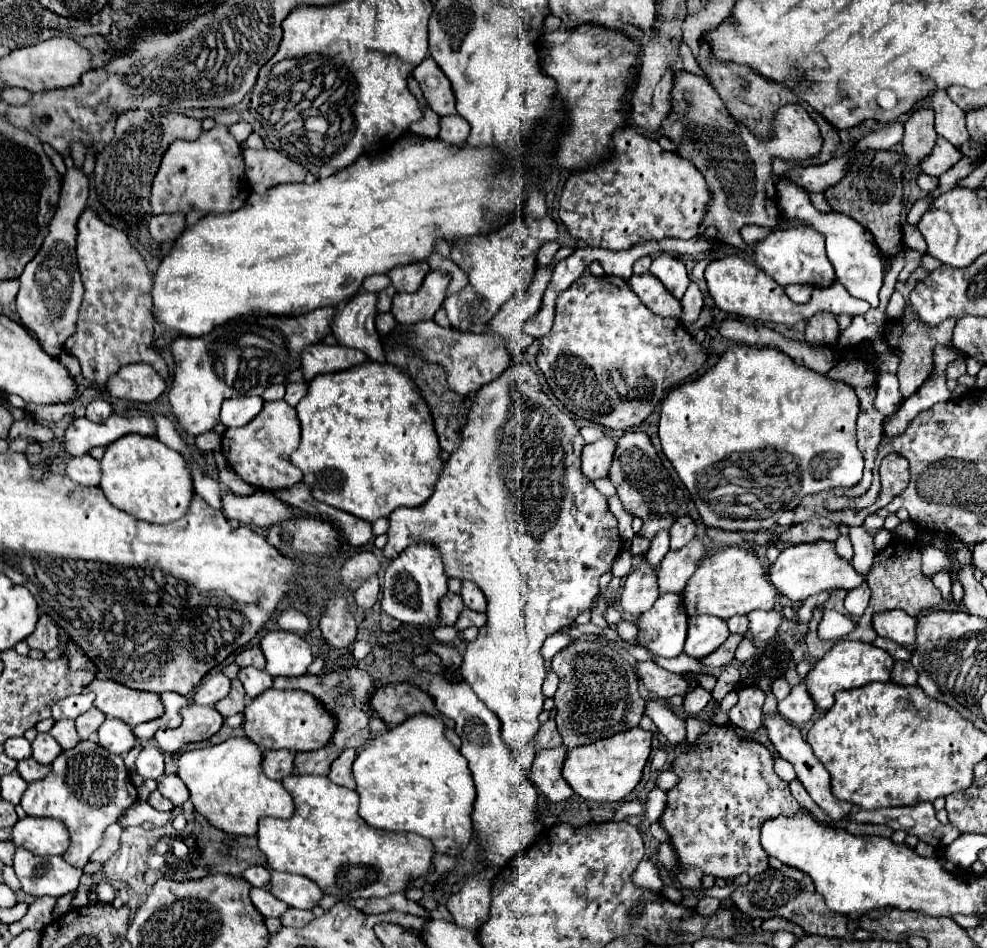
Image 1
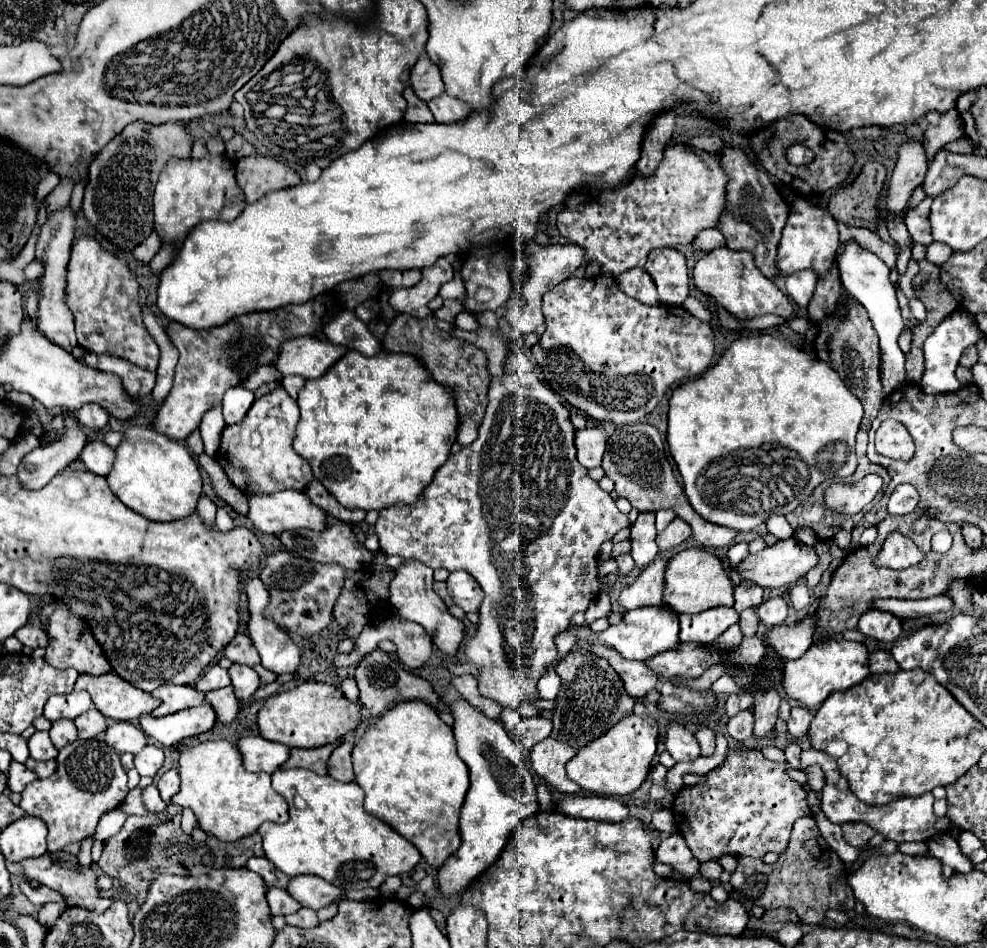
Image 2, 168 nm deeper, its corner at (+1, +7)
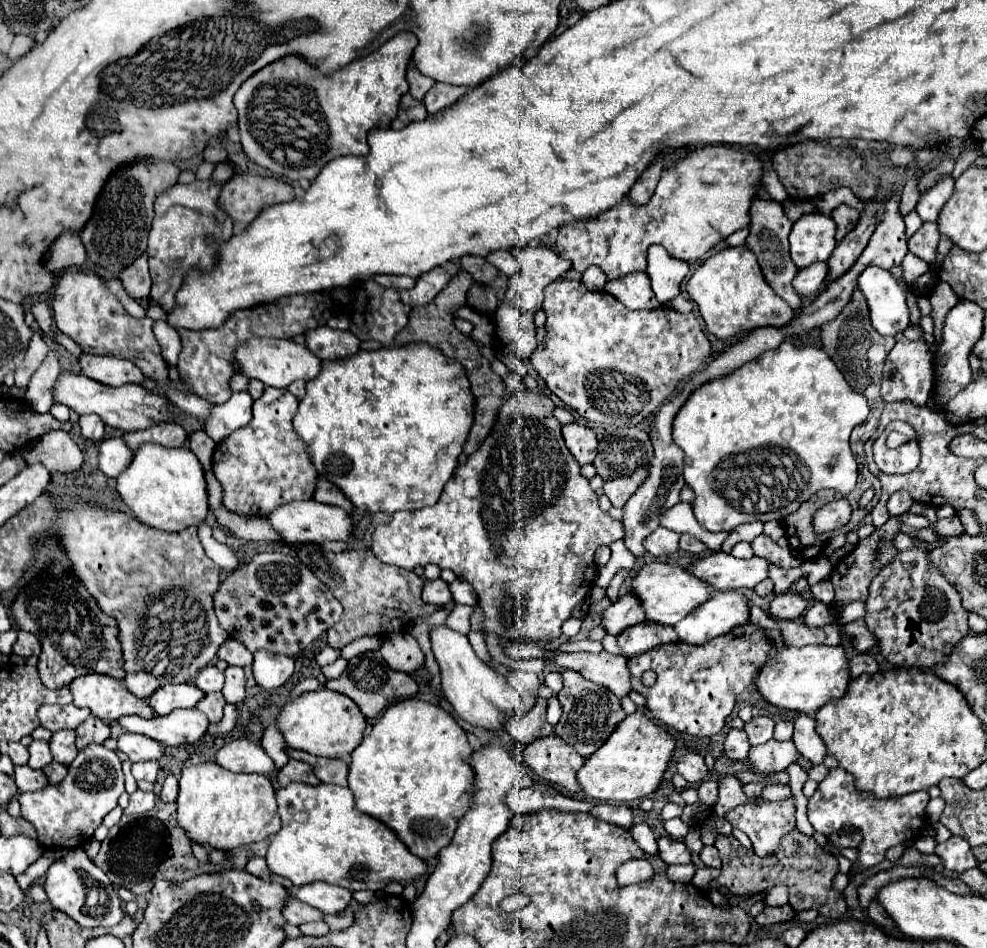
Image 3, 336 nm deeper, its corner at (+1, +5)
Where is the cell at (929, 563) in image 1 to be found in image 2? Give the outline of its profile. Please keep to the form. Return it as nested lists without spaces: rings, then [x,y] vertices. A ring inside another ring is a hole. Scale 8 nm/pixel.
[[[955,578],[949,586],[949,594],[955,600],[955,608],[959,612],[969,612],[969,608],[971,608],[971,588],[967,586],[967,580]]]

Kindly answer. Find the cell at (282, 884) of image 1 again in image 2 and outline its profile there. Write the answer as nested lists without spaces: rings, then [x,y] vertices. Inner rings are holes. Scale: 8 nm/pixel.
[[[303,874],[303,876],[293,876],[287,884],[287,892],[301,904],[313,910],[319,910],[331,902],[335,902],[341,894],[339,888],[335,888],[331,882]]]

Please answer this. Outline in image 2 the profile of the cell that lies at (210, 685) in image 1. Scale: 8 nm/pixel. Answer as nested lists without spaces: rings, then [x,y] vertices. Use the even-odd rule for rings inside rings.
[[[213,664],[207,668],[207,672],[199,678],[199,682],[195,684],[195,690],[199,692],[211,692],[211,690],[219,690],[231,684],[231,678],[227,674],[227,670],[223,670],[221,666]]]

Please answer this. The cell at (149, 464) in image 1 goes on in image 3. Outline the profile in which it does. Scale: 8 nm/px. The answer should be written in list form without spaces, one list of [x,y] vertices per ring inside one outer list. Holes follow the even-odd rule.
[[[157,444],[141,446],[129,468],[117,476],[117,492],[137,520],[165,532],[181,532],[189,526],[199,526],[209,512],[205,474],[189,448],[163,448]]]

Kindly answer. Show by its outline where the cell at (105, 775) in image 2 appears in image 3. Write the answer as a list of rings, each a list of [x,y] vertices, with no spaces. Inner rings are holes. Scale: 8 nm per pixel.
[[[89,744],[69,764],[69,774],[61,784],[49,784],[37,792],[23,792],[17,800],[21,804],[21,816],[33,824],[37,840],[45,848],[77,848],[93,836],[103,816],[117,806],[123,790],[123,772],[117,754],[101,744]]]

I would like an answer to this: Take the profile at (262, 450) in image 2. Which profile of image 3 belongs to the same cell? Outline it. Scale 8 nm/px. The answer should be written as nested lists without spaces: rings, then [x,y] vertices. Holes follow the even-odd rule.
[[[265,388],[263,396],[253,402],[253,420],[227,436],[221,444],[217,444],[213,454],[213,474],[223,486],[223,506],[239,516],[261,516],[267,518],[279,506],[295,500],[311,500],[317,482],[317,470],[303,446],[303,440],[293,430],[293,416],[297,412],[299,400],[287,390]]]

